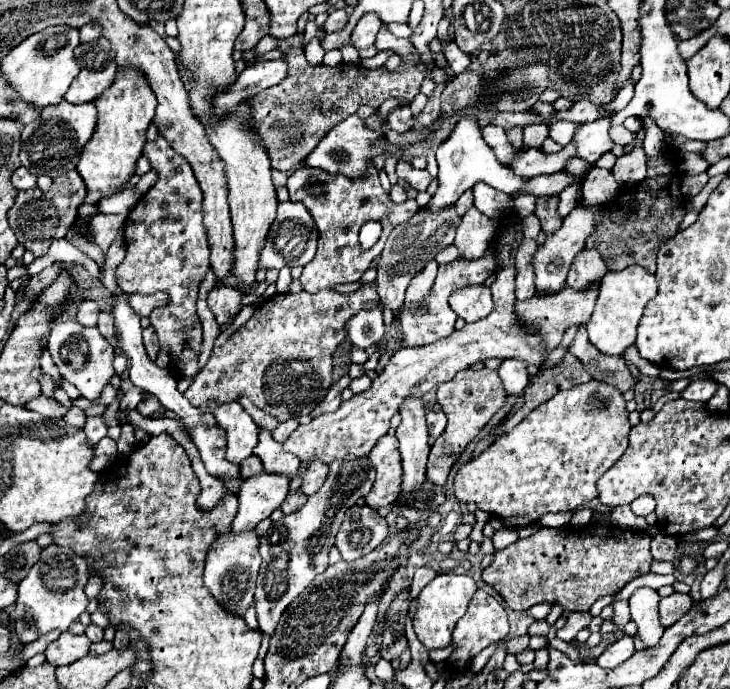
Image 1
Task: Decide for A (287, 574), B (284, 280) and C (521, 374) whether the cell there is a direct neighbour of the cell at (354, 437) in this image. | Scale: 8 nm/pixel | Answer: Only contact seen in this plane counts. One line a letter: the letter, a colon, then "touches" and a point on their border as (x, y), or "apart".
A: touches (348, 454)
B: apart
C: touches (516, 358)

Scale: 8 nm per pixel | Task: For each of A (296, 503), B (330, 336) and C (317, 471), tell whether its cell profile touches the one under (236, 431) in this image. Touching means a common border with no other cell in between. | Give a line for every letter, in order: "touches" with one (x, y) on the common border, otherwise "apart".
A: apart
B: touches (219, 403)
C: apart

